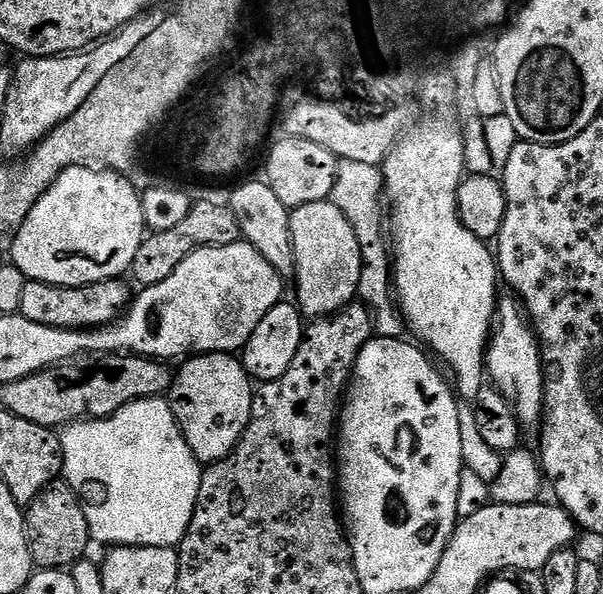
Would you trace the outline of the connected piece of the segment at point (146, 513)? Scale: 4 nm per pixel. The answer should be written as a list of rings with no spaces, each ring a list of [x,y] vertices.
[[[166,398],[138,399],[113,413],[108,419],[84,419],[77,423],[68,423],[62,428],[63,441],[63,473],[62,478],[77,493],[81,501],[81,509],[85,509],[85,521],[89,521],[91,538],[96,544],[107,543],[108,548],[113,547],[173,547],[178,548],[180,541],[185,537],[189,529],[189,521],[195,512],[197,505],[197,493],[201,489],[204,468],[195,454],[189,449],[181,429],[171,412],[170,402]]]

